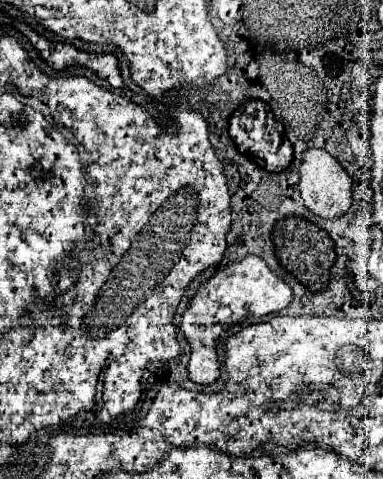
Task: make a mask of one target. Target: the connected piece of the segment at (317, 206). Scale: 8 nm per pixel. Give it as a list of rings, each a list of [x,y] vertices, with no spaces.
[[[307,147],[303,151],[303,161],[299,165],[299,189],[307,209],[315,215],[331,219],[343,215],[351,207],[351,179],[325,149]]]

